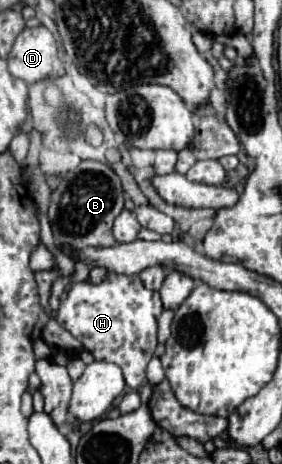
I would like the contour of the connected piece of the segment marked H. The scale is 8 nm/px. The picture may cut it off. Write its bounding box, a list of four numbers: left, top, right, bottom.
[56,273,162,389]

